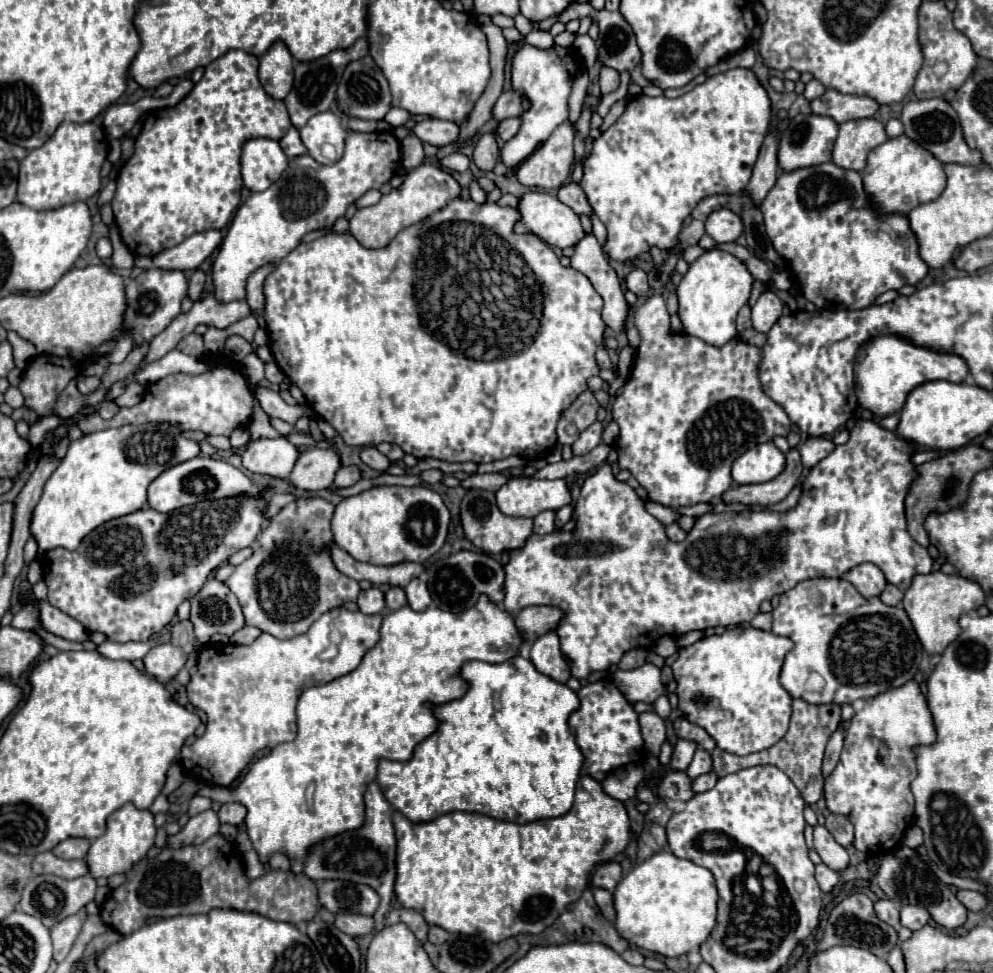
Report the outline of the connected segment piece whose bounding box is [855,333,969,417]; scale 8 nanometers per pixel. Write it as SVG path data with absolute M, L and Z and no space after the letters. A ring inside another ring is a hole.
M887 333L869 339L859 347L855 359L855 389L857 399L863 409L869 409L875 417L885 417L897 413L911 389L925 381L945 379L951 383L963 383L969 373L967 363L953 353L935 351L929 347L917 347L909 339Z

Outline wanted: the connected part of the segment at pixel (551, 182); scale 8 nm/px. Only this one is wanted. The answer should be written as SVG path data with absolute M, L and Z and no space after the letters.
M569 121L561 123L551 137L517 167L517 179L527 187L561 187L573 167L573 137L575 133Z

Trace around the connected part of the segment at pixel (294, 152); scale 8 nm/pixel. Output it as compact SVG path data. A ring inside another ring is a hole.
M291 127L279 143L281 143L281 149L285 151L285 155L287 155L289 159L293 159L293 157L297 157L297 155L307 153L305 145L303 145L303 143L301 143L301 139L299 139L299 131L297 131L295 127Z

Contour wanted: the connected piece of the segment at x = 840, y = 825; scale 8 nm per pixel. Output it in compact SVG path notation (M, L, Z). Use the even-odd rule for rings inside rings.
M829 815L825 821L825 827L839 845L849 847L853 843L853 825L845 815Z

